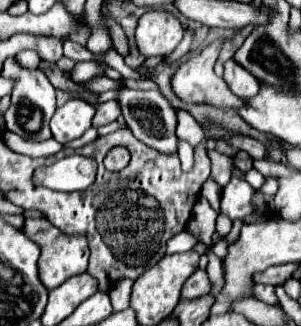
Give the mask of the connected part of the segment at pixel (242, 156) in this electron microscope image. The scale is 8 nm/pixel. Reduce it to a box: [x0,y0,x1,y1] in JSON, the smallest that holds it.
[234,151,253,173]

